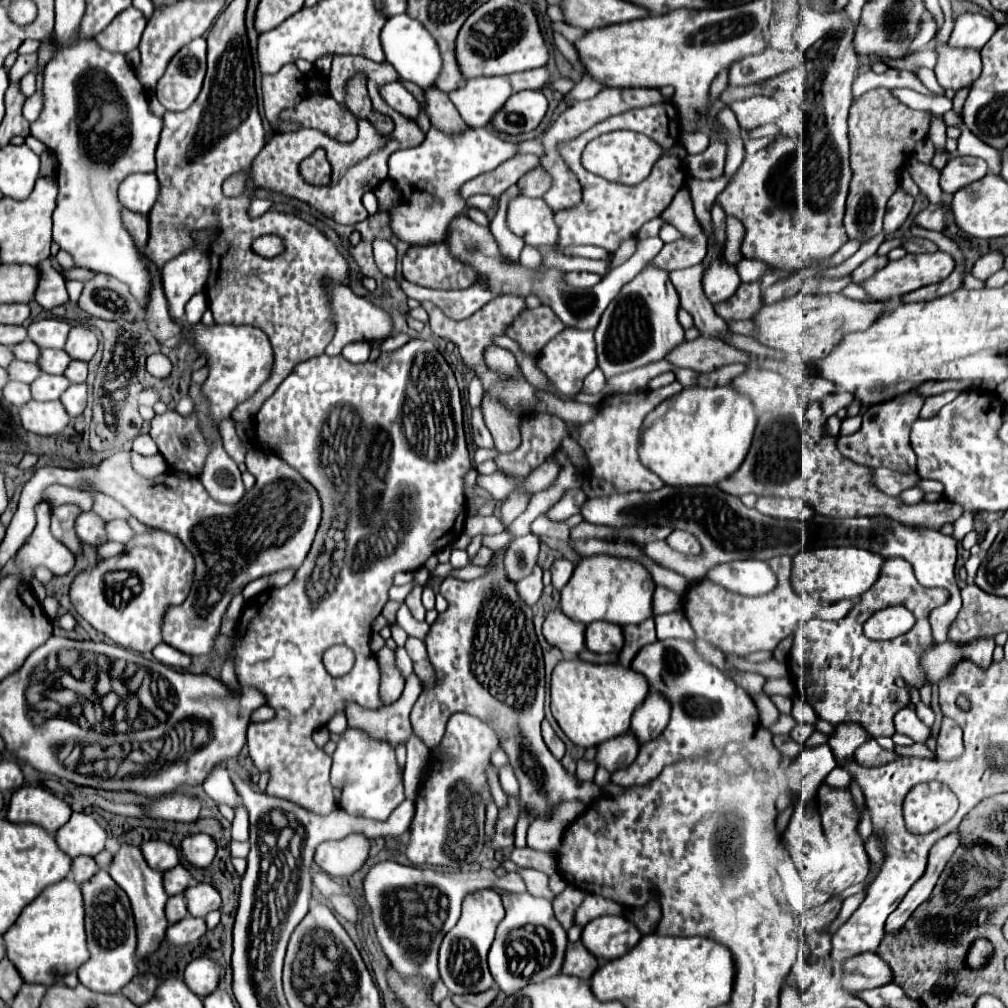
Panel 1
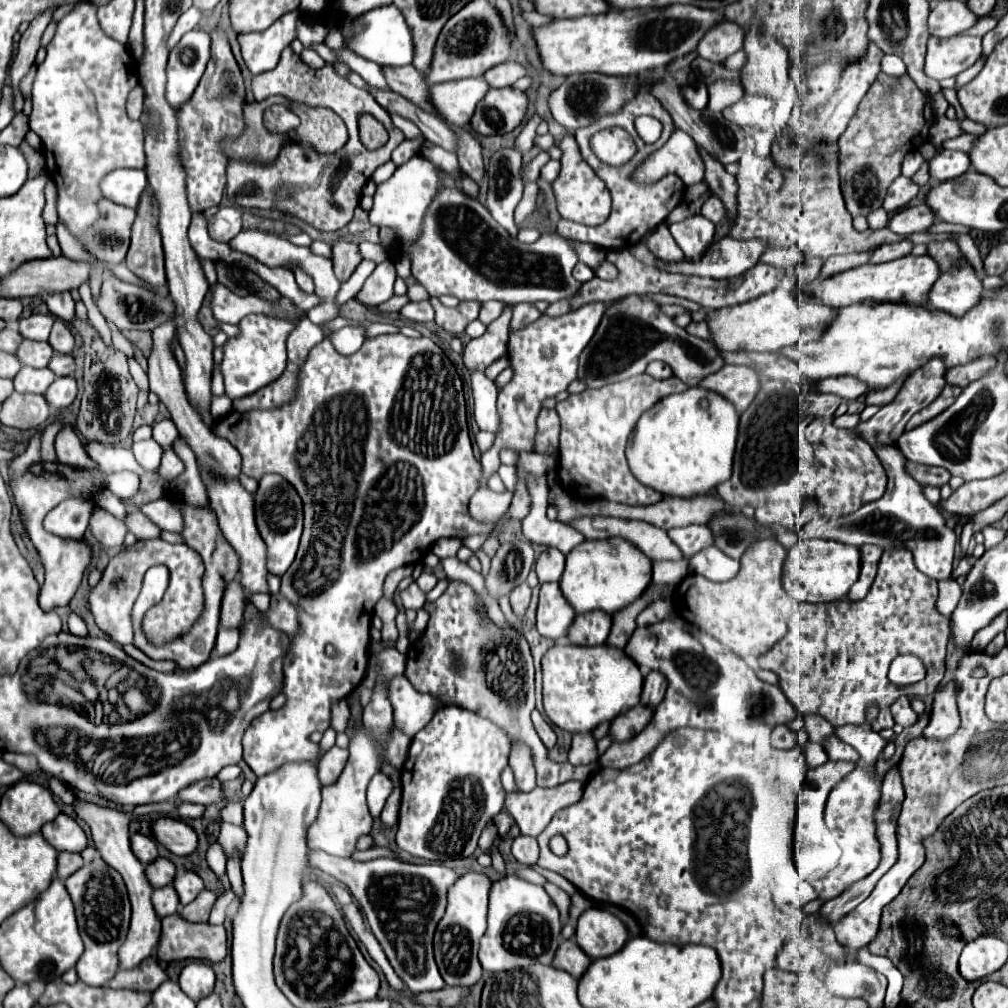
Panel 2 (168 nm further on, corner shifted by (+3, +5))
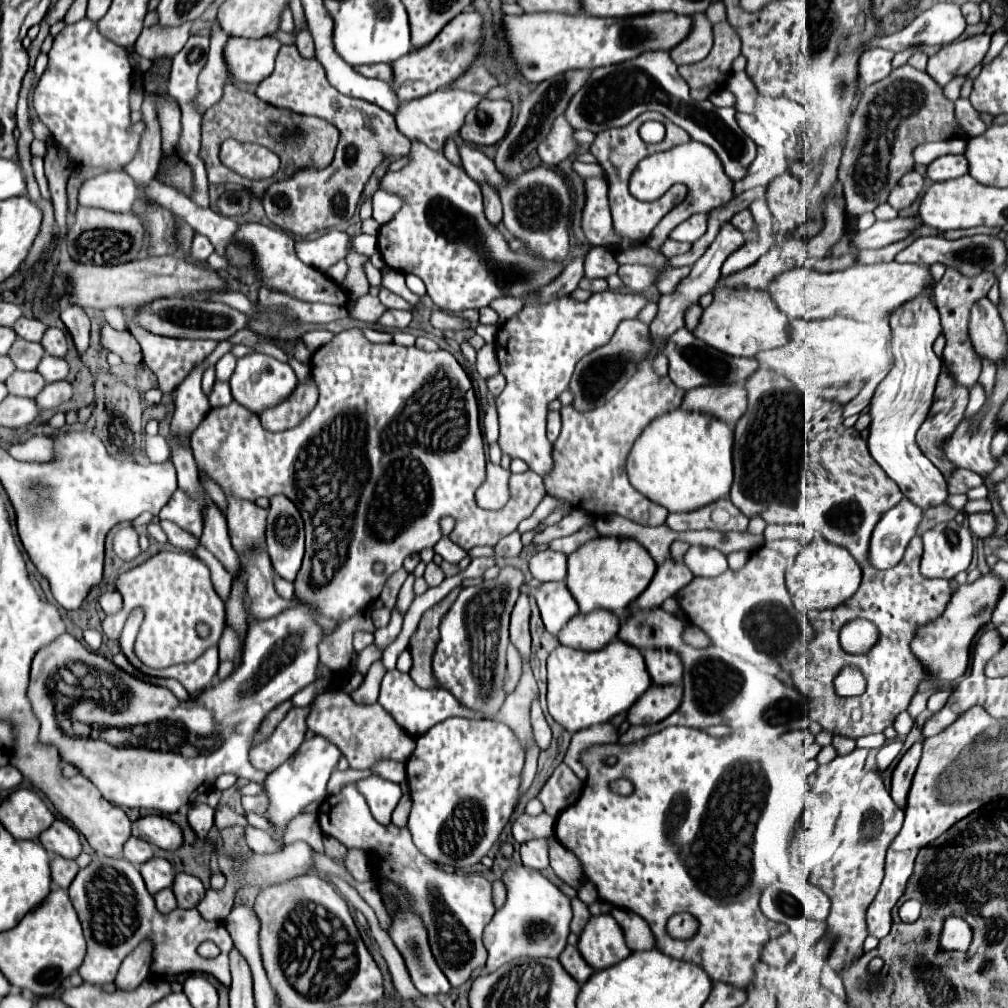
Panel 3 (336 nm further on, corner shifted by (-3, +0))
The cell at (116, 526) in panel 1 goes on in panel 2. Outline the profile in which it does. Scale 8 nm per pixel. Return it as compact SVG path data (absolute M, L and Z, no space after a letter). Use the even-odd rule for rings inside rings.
M131 511L131 513L127 515L125 525L127 525L129 531L135 533L139 539L157 539L157 537L161 535L161 529L159 529L155 523L151 523L151 519L149 519L147 515L143 515L141 511L135 511L135 513Z

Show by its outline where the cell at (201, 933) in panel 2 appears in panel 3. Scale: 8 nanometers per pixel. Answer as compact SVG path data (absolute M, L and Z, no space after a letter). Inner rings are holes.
M95 856L93 862L79 870L69 886L69 898L79 914L83 934L87 940L87 956L79 968L79 974L89 984L109 984L115 980L123 958L143 940L151 938L155 944L150 973L162 977L175 976L181 972L205 972L215 976L221 984L231 984L229 952L233 940L223 922L209 922L199 916L197 910L175 908L167 916L155 908L153 896L147 892L139 870L123 860L109 856ZM205 940L213 940L221 954L213 960L197 956L197 946Z

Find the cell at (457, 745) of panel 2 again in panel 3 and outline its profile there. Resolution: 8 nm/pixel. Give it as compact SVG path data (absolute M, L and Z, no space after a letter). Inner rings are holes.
M447 718L431 732L417 738L417 748L407 760L407 784L413 800L407 828L413 836L415 846L429 860L437 864L449 864L465 868L477 864L489 848L497 842L503 826L509 822L517 798L523 770L525 752L507 724L493 720L469 720L469 718Z

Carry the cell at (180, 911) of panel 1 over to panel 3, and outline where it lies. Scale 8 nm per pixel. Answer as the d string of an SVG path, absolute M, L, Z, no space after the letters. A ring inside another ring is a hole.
M165 888L163 892L157 892L155 894L155 904L157 904L157 910L161 914L169 914L177 908L177 900L175 900L175 894L171 888Z

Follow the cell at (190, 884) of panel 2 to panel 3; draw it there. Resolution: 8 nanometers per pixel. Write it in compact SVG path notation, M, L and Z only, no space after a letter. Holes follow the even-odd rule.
M177 874L173 892L177 896L179 908L195 908L201 902L201 898L205 896L205 888L203 888L201 880L191 874Z

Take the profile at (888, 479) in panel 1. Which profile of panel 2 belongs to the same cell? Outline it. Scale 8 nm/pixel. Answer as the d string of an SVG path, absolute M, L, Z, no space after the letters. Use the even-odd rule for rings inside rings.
M907 463L907 469L923 485L941 487L941 485L949 483L949 479L951 479L951 473L945 471L943 467L929 467L929 465L919 465L919 463Z

